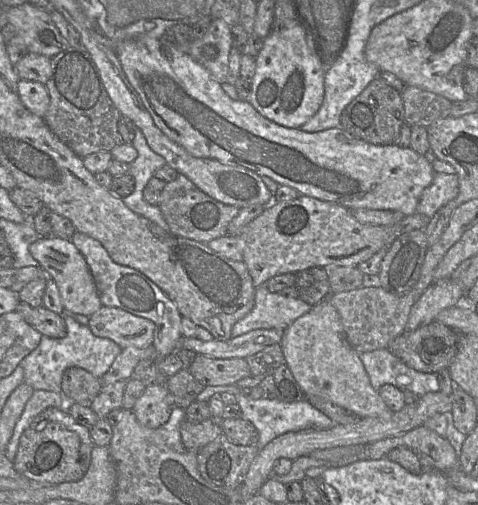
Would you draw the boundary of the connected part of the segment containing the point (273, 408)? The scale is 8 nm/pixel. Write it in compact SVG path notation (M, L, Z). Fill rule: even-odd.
M237 385L207 386L203 388L202 392L197 396L196 401L208 402L216 393L227 392L233 394L241 409L241 417L250 421L259 433L259 439L256 444L259 450L264 448L276 437L288 432L298 432L305 429L327 430L334 426L330 418L312 406L306 399L293 403L285 403L276 398L272 400L265 398L255 400L245 396L241 389L242 388Z

